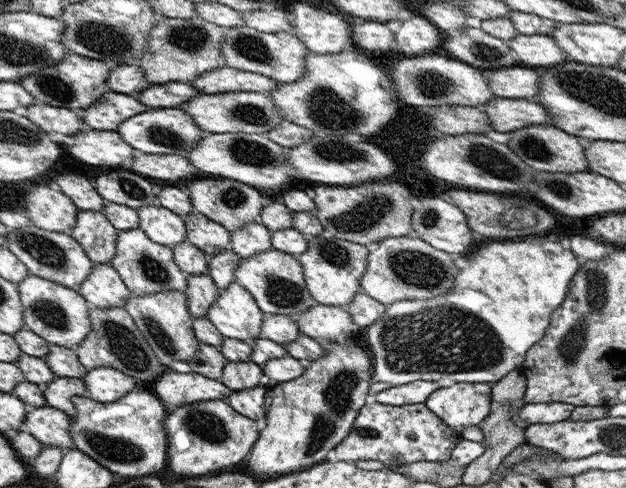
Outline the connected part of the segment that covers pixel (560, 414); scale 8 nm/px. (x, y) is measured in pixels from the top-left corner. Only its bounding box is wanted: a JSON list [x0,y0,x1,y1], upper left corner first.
[517,403,572,425]

